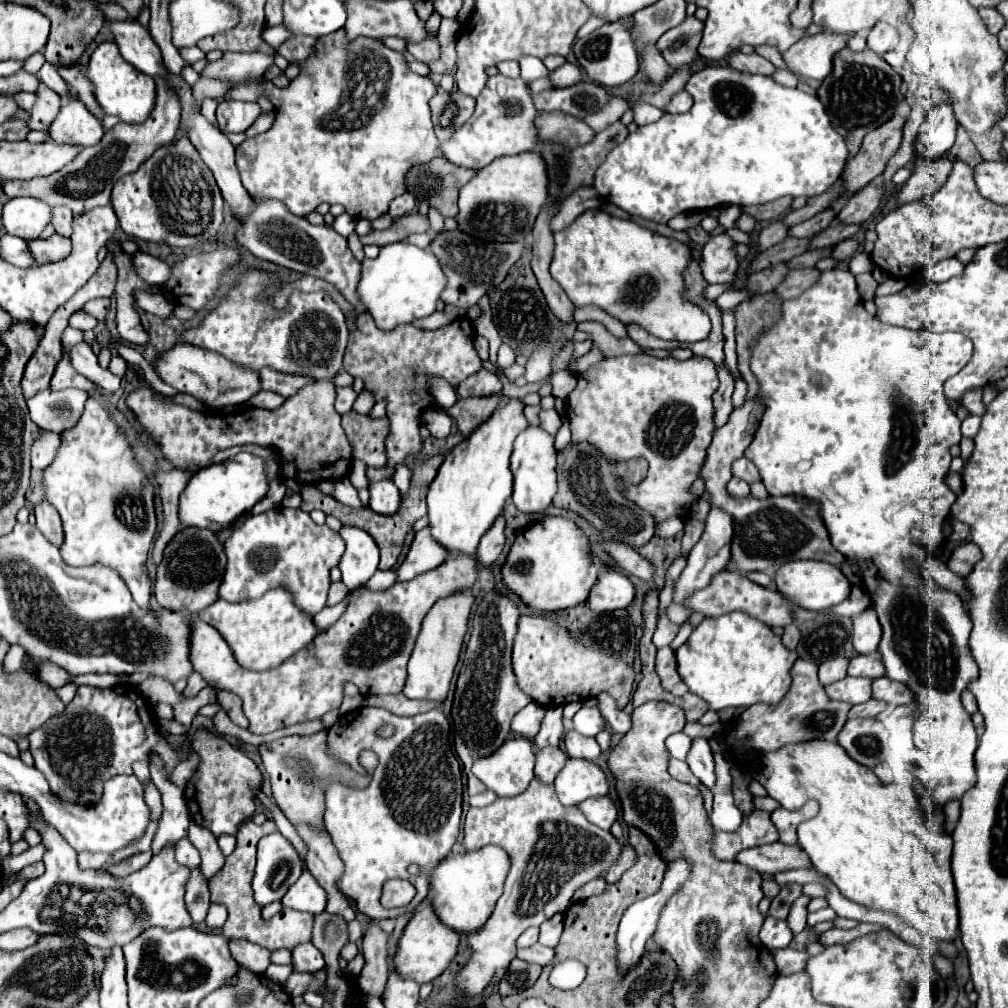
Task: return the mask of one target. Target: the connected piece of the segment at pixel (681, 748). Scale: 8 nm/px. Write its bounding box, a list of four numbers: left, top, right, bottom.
[667,733,691,761]

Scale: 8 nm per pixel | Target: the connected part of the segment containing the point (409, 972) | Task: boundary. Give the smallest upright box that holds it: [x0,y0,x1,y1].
[391,907,459,983]

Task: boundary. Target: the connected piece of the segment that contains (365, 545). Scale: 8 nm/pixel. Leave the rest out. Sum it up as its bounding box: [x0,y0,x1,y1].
[339,527,379,591]

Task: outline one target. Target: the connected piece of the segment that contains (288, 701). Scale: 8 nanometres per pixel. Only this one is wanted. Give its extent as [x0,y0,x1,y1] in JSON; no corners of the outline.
[191,553,475,735]

